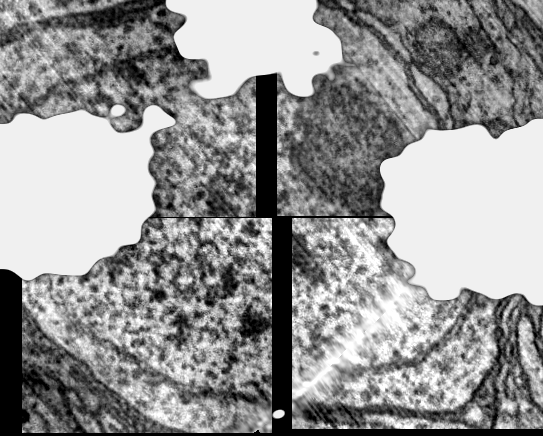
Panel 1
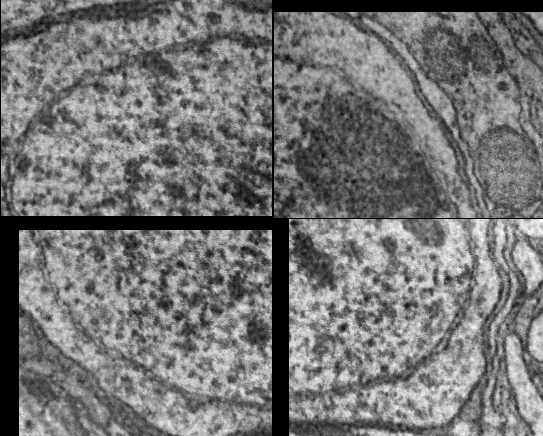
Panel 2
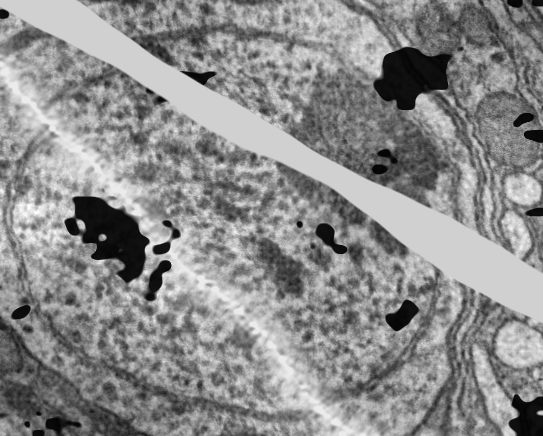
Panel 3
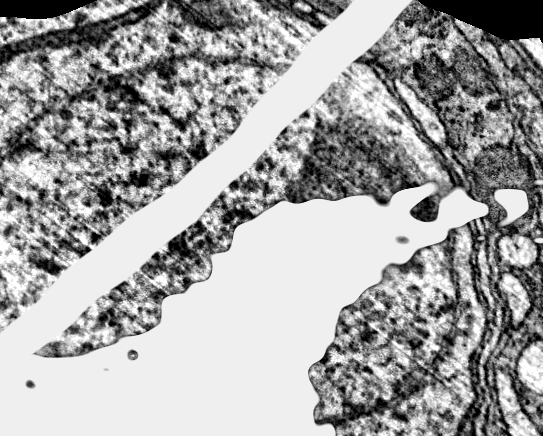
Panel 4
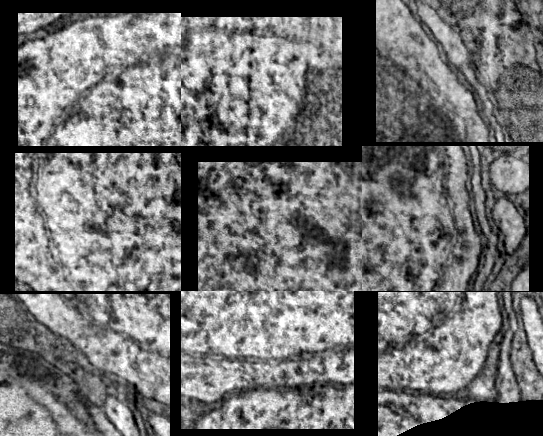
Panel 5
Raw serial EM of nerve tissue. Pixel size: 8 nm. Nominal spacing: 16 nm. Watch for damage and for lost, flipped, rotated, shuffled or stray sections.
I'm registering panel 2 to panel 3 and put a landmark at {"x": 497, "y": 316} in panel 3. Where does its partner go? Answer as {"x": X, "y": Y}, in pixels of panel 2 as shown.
{"x": 532, "y": 306}

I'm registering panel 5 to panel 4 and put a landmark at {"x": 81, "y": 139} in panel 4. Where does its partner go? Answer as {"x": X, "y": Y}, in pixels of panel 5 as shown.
{"x": 134, "y": 107}

